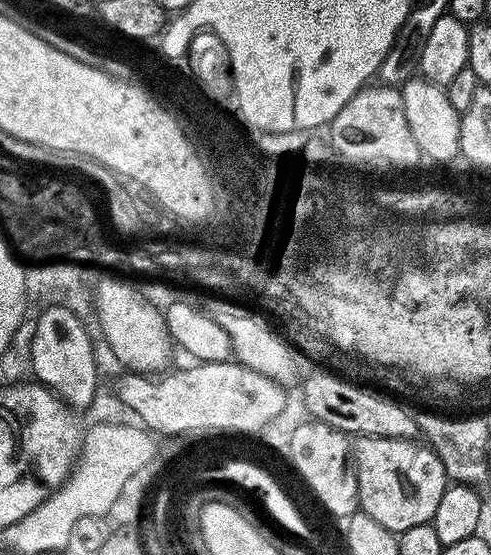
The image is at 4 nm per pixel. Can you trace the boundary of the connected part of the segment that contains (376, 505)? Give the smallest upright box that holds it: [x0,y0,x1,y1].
[354,436,450,534]

